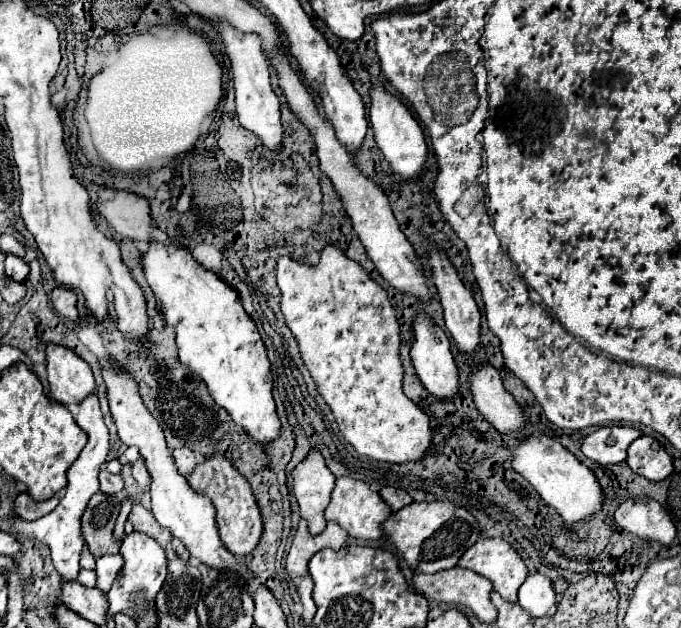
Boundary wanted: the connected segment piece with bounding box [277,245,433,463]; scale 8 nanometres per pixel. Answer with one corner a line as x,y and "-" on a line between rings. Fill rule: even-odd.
327,245
319,253
315,265
305,265
291,257
277,257
277,285
281,289
281,311
285,323
299,343
301,359
309,369
319,395
333,411
341,435
359,455
377,461
421,461
433,445
433,429
427,427
429,415
403,393
405,371
399,355
401,329
385,289
379,287
357,261
349,259
333,245

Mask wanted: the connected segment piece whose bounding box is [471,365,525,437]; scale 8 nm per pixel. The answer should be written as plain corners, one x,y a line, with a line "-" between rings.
491,365
473,369
471,393
479,413
503,435
519,433
525,437
525,415
517,401
507,393
499,371

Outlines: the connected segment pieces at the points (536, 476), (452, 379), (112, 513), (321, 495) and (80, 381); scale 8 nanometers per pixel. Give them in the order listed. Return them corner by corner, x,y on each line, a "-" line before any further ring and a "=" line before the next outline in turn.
527,435
513,451
513,467
535,487
543,501
553,507
565,523
587,521
603,509
605,493
593,471
589,471
575,455
571,455
559,441
545,435
=
419,313
413,321
413,331
415,331
415,343
411,347
411,359
417,371
417,377
421,379
421,383
425,385
425,389
439,397
439,399
455,399
459,397
459,369
455,365
453,353
449,349
449,339
445,337
445,333
425,315
=
95,493
89,501
87,511
83,513
83,537
95,559
117,553
119,543
113,539
113,525
119,515
119,503
105,493
=
313,449
309,457
291,471
291,477
301,519
307,521
309,533
317,535
327,525
327,521
323,519
323,511
329,505
329,495
333,491
335,477
327,469
317,449
=
47,345
47,379
49,395
61,405
79,405
97,389
91,367
59,345

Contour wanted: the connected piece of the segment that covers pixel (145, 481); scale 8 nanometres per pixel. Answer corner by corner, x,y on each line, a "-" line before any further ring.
141,457
133,463
133,477
135,477
135,481
137,481
137,485
139,485
141,489
149,489
151,477
149,477
149,473
147,473
147,469
145,469

